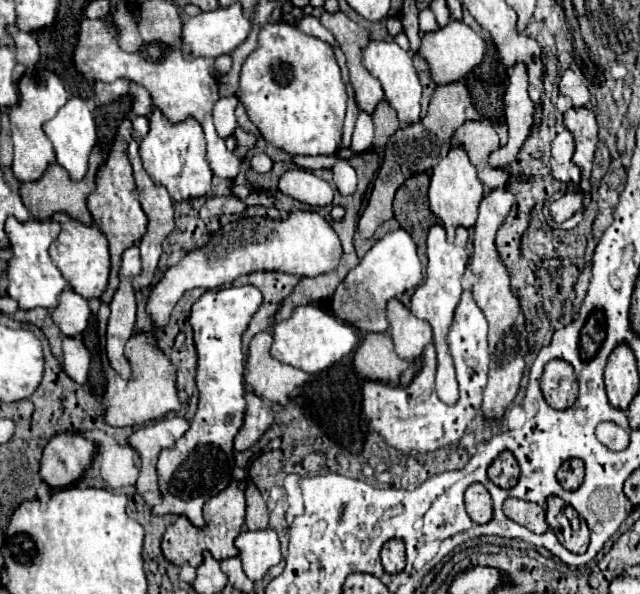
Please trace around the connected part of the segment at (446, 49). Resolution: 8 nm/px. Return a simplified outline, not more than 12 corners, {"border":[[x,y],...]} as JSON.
{"border":[[450,20],[422,36],[418,56],[436,84],[484,60],[484,40]]}

